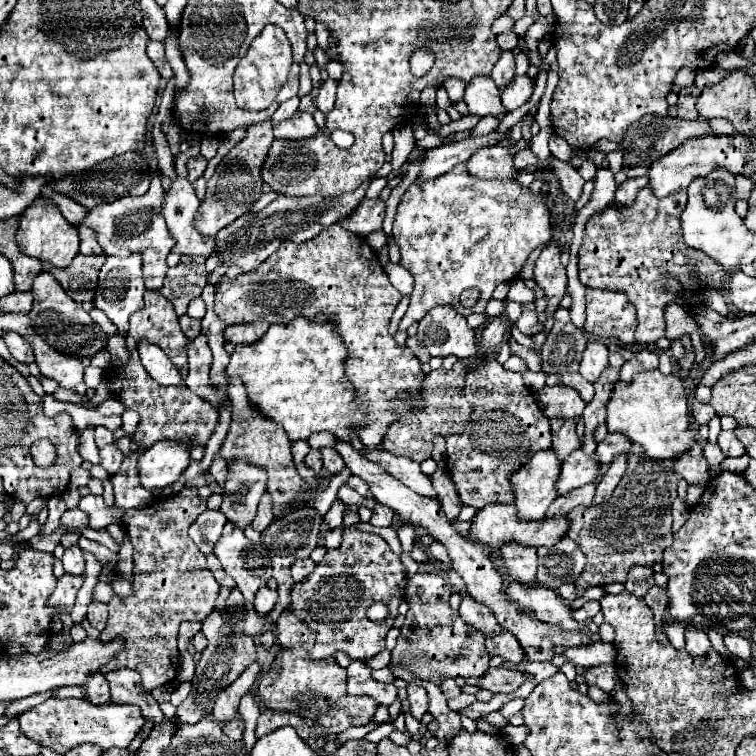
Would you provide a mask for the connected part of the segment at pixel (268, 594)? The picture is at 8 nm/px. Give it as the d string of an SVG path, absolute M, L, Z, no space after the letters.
M264 587L264 589L260 589L260 593L256 595L254 609L256 609L260 615L268 615L268 613L274 609L276 601L278 601L278 593L272 591L272 589L268 589L268 587Z

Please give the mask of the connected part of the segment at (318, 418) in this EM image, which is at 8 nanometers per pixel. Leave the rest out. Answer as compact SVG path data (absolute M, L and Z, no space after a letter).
M296 317L290 323L272 323L268 333L250 345L238 345L230 355L226 377L242 377L248 399L264 417L282 423L290 441L308 439L318 431L330 431L334 437L362 449L364 445L356 439L352 427L356 423L364 425L366 419L354 407L356 389L346 377L346 359L344 341L328 317Z

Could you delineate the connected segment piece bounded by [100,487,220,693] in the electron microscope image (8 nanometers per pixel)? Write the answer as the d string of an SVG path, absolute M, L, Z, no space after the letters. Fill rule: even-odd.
M182 489L166 501L154 501L144 509L128 509L124 515L124 527L134 545L134 569L132 569L132 595L114 595L108 603L110 617L100 637L122 637L126 647L118 651L100 673L108 673L120 667L136 669L142 675L144 691L152 691L160 685L172 683L180 669L180 653L176 647L178 625L182 621L202 621L214 611L218 595L218 581L206 565L206 555L188 537L190 525L206 511L206 499L198 495L198 489Z

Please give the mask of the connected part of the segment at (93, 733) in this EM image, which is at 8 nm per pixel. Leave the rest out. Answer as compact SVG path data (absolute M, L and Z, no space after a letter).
M56 697L22 713L18 719L20 719L20 727L26 737L62 755L68 749L82 745L82 743L98 745L104 751L110 747L126 749L144 725L144 715L140 707L136 705L108 705L108 703L92 705L84 699L56 699Z

